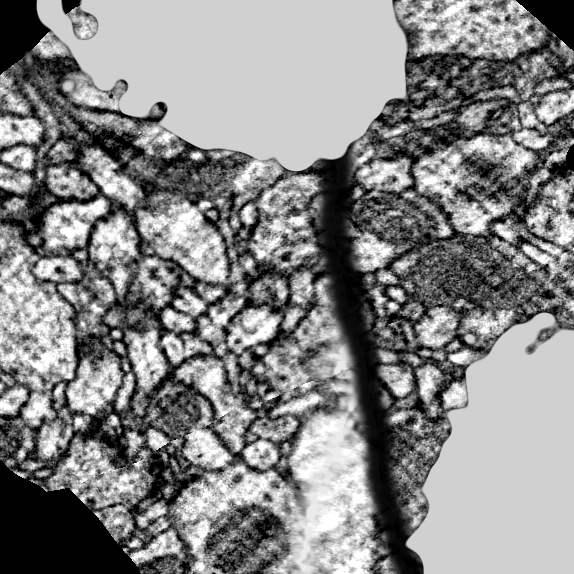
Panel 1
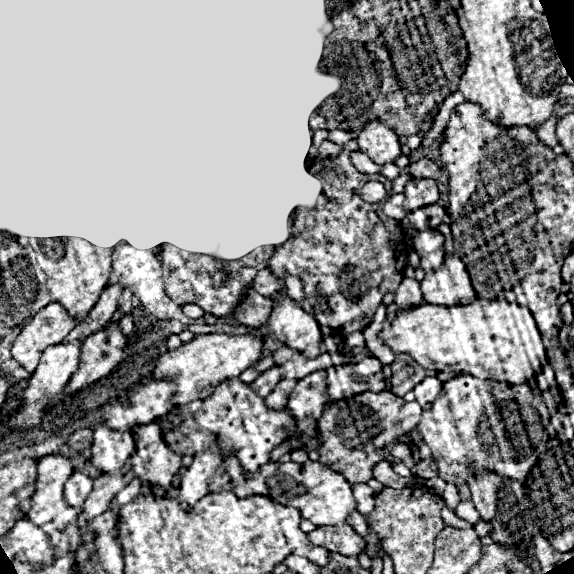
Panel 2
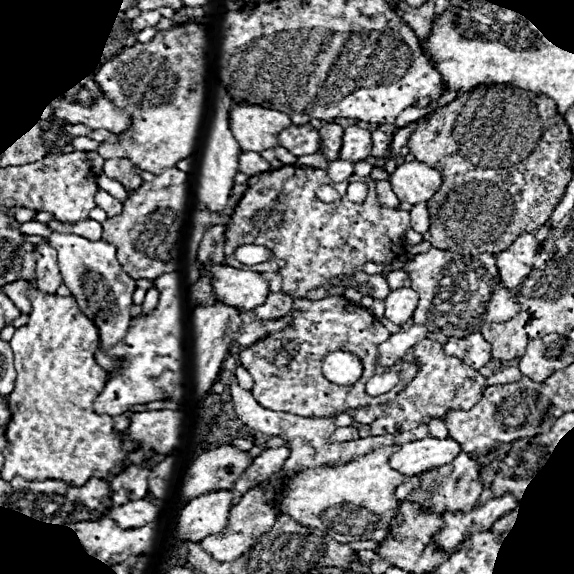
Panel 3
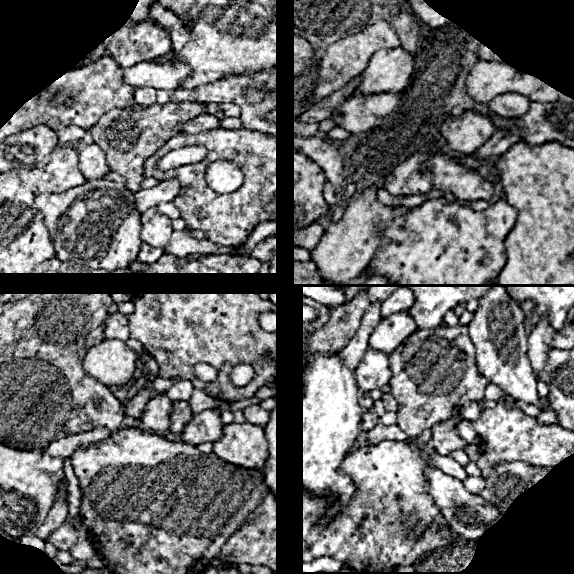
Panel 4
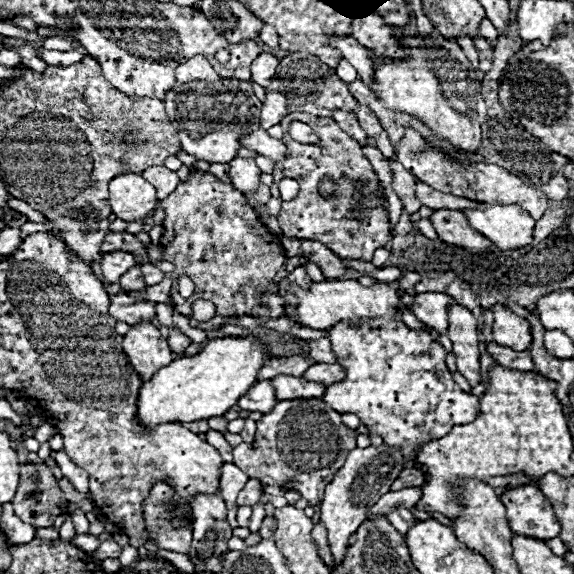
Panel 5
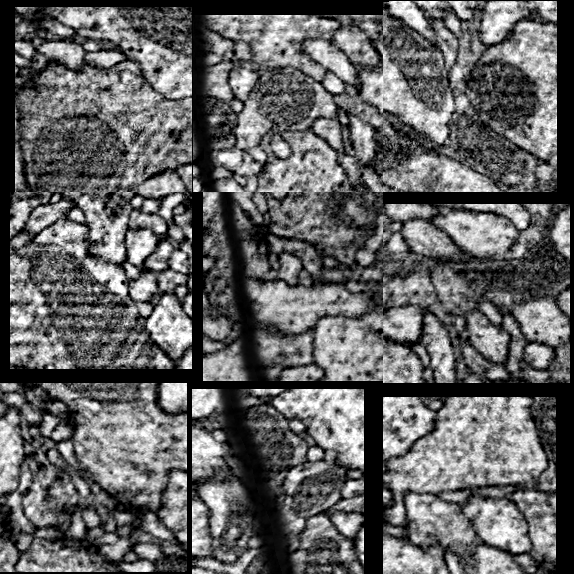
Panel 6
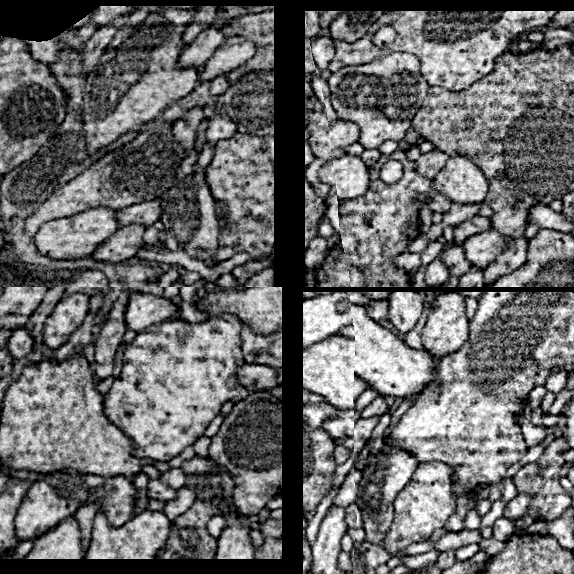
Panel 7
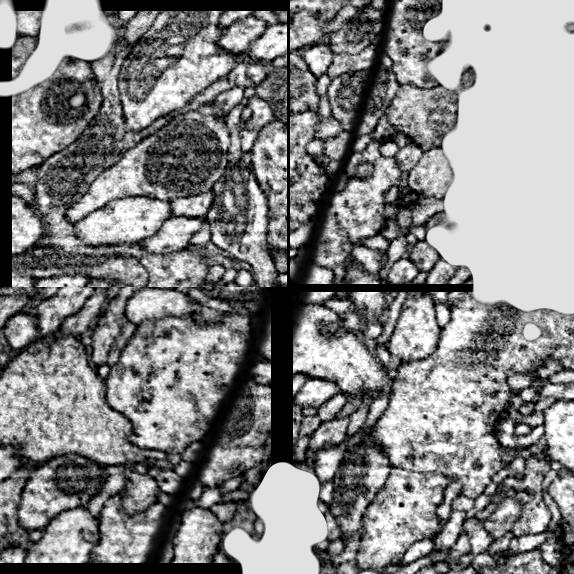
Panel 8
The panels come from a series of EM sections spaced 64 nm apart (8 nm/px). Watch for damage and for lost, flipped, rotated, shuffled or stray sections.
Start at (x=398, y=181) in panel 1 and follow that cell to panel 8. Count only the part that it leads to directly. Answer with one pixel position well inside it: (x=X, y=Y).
(x=319, y=57)

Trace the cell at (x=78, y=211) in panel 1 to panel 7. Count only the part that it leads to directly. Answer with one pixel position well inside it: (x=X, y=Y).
(x=110, y=338)

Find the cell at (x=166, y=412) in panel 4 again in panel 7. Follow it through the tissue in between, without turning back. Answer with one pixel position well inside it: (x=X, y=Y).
(x=480, y=250)

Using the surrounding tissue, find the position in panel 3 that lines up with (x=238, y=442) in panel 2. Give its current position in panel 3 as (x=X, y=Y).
(x=161, y=353)

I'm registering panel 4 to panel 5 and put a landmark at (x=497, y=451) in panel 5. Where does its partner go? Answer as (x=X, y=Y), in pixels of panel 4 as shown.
(x=552, y=219)

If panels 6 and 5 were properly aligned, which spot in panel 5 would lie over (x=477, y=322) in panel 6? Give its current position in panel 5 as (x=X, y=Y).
(x=496, y=308)

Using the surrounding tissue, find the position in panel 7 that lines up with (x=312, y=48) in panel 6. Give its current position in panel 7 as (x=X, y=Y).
(x=236, y=54)

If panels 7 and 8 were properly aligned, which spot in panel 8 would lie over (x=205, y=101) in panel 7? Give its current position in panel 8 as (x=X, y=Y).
(x=240, y=93)

